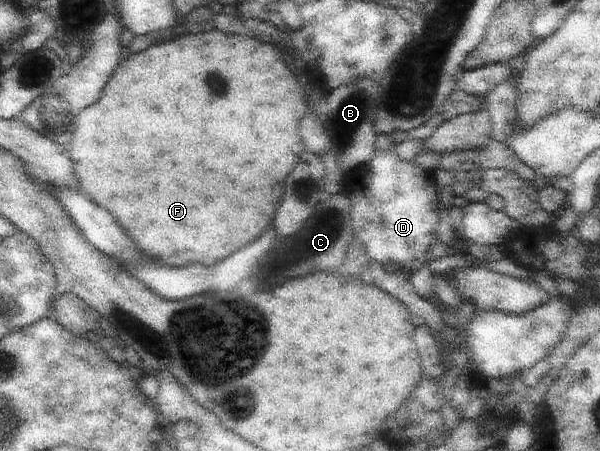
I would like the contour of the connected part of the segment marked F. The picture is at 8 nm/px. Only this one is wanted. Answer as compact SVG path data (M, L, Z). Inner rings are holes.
M216 29L211 32L183 34L158 45L151 44L138 53L131 52L106 84L102 97L75 117L75 132L69 152L84 193L96 205L108 209L139 250L152 257L155 263L174 267L196 263L213 266L255 242L272 225L276 209L283 198L282 189L286 176L294 169L305 150L300 124L310 110L310 93L306 91L304 95L300 83L280 55L272 44L260 43L256 38L244 34L227 34Z

